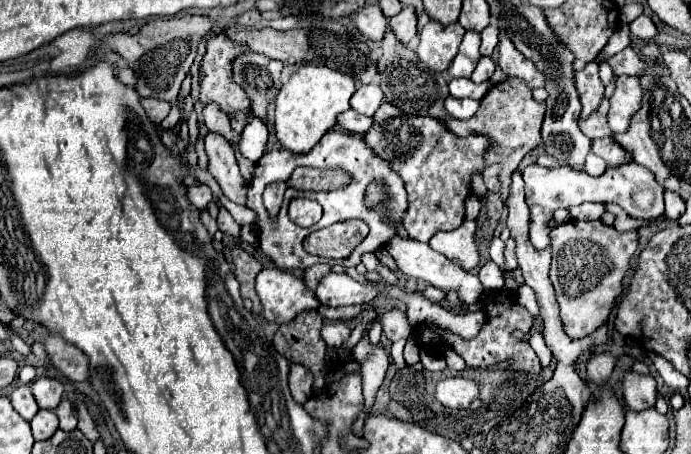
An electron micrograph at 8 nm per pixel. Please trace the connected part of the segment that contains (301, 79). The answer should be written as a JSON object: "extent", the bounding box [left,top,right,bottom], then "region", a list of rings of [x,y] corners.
{"extent":[275,65,355,155],"region":[[[301,65],[281,87],[275,99],[275,137],[281,143],[281,147],[291,151],[293,155],[309,153],[313,145],[323,137],[323,133],[335,127],[337,115],[349,109],[349,99],[353,93],[355,83],[351,77],[333,71],[325,65]]]}

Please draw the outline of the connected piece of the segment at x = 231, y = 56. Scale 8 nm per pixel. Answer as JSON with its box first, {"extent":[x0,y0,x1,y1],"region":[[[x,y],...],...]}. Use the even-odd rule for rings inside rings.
{"extent":[199,33,251,115],"region":[[[223,33],[221,35],[215,35],[209,39],[207,43],[207,53],[203,57],[203,63],[201,63],[201,81],[199,81],[199,101],[201,105],[209,105],[209,103],[217,103],[221,107],[223,113],[227,115],[235,115],[239,111],[249,111],[251,109],[251,103],[249,103],[249,97],[247,93],[241,89],[241,85],[237,85],[233,81],[233,61],[241,55],[241,53],[247,53],[251,51],[249,45],[245,43],[237,43],[229,37],[225,37]]]}

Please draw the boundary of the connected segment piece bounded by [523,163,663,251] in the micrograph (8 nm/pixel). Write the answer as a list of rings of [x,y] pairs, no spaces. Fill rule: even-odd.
[[[531,163],[523,169],[525,193],[527,193],[527,207],[531,211],[529,221],[529,239],[537,251],[551,247],[551,223],[553,213],[557,209],[569,209],[573,205],[581,205],[585,201],[599,201],[599,203],[615,203],[627,211],[633,219],[651,219],[663,213],[663,189],[653,179],[653,173],[641,169],[637,163],[627,163],[621,167],[607,167],[607,171],[599,177],[591,177],[585,171],[571,169],[571,167],[541,167]]]

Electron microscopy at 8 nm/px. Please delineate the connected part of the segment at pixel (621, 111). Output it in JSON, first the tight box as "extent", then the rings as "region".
{"extent":[607,75,643,135],"region":[[[619,75],[615,81],[615,93],[609,99],[611,109],[607,115],[609,127],[615,135],[625,133],[629,129],[633,115],[641,107],[641,99],[643,99],[643,89],[639,77]]]}

